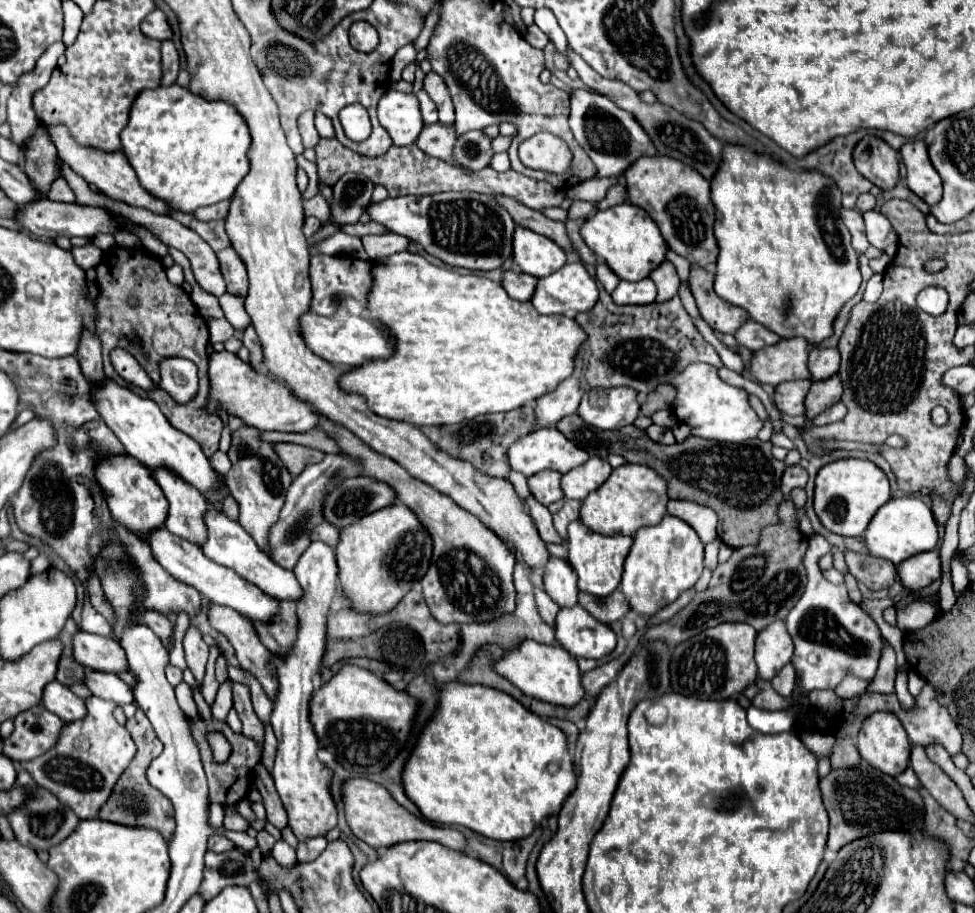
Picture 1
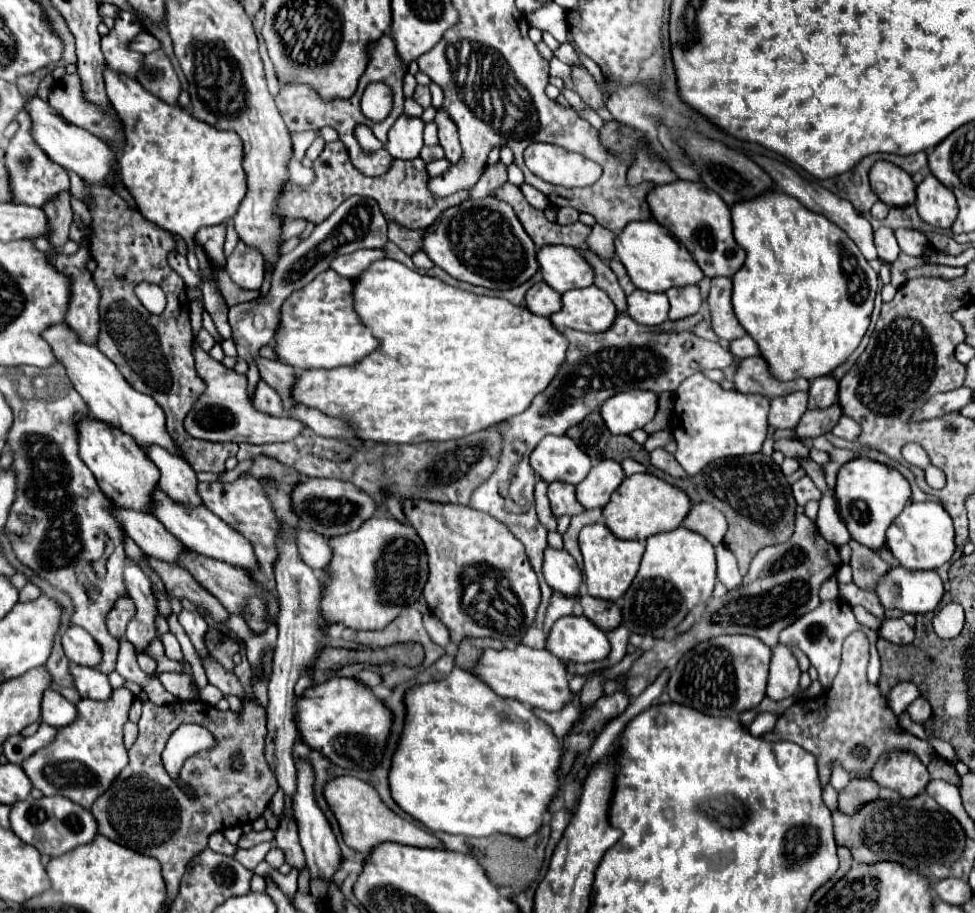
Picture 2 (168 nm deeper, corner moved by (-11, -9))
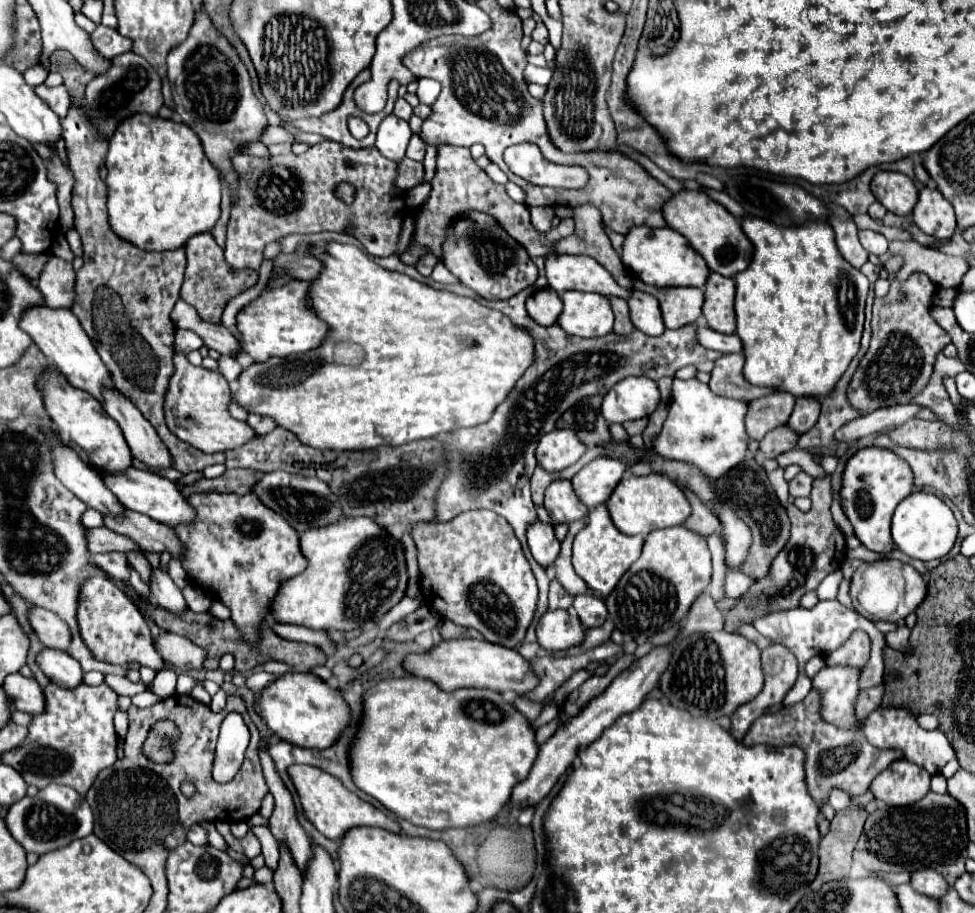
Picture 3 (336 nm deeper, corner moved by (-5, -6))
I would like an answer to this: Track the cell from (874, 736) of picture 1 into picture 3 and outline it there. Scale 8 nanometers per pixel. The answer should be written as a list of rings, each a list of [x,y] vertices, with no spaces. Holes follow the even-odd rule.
[[[896,760],[874,778],[870,792],[888,806],[910,806],[930,792],[930,776],[914,762]]]

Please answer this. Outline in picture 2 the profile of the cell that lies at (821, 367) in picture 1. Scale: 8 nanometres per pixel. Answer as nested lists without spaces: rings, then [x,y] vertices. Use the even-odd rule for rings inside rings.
[[[824,375],[824,377],[816,377],[810,385],[810,409],[824,409],[830,407],[832,403],[838,401],[838,381],[834,379],[834,375]]]

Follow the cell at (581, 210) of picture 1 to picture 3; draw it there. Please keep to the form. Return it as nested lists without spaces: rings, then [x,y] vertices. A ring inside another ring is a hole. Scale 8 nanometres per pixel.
[[[440,146],[438,150],[438,168],[436,168],[436,176],[432,178],[432,190],[426,198],[426,202],[416,210],[414,216],[414,232],[412,232],[412,240],[410,240],[410,248],[406,248],[406,252],[400,254],[400,262],[408,264],[408,266],[416,266],[416,262],[426,254],[434,254],[438,260],[442,260],[442,244],[448,236],[448,228],[450,222],[454,222],[454,218],[462,218],[462,214],[470,214],[470,210],[482,210],[486,214],[490,214],[494,220],[500,222],[500,226],[504,226],[504,230],[516,238],[516,242],[520,242],[526,252],[530,254],[530,258],[536,256],[548,256],[552,252],[552,246],[564,238],[570,236],[574,232],[574,220],[572,218],[564,218],[560,220],[560,224],[556,228],[552,228],[548,234],[540,234],[534,230],[534,226],[530,224],[530,212],[526,206],[514,202],[502,184],[492,182],[486,172],[482,168],[476,166],[476,162],[470,156],[468,148],[458,148],[458,146]]]

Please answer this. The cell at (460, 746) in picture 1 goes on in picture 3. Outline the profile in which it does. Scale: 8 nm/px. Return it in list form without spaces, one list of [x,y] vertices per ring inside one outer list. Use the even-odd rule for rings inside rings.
[[[404,676],[380,680],[362,694],[362,718],[348,748],[348,766],[354,784],[394,816],[416,826],[444,830],[476,826],[496,816],[510,800],[514,784],[528,776],[536,756],[534,730],[498,692],[478,688],[444,692],[430,680]]]

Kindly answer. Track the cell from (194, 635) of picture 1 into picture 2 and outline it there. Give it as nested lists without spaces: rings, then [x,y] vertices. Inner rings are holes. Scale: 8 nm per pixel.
[[[186,609],[178,615],[178,621],[184,627],[184,631],[188,633],[188,637],[192,641],[192,645],[196,647],[198,655],[210,657],[210,653],[208,653],[208,649],[204,645],[204,637],[206,637],[206,631],[208,631],[208,621],[200,613],[190,613]]]

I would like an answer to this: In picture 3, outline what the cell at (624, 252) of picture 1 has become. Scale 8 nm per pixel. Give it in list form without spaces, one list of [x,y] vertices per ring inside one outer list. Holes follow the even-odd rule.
[[[638,226],[628,232],[622,252],[624,266],[638,276],[642,282],[656,287],[688,287],[704,288],[706,278],[710,276],[710,268],[702,260],[702,256],[692,250],[688,240],[672,228],[648,228]]]

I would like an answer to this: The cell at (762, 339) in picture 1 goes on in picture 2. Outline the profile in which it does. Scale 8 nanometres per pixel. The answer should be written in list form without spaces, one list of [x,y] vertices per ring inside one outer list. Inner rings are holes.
[[[750,335],[742,337],[742,339],[734,339],[730,343],[730,353],[736,357],[752,357],[752,355],[760,355],[760,347],[756,345],[756,341],[752,341]]]

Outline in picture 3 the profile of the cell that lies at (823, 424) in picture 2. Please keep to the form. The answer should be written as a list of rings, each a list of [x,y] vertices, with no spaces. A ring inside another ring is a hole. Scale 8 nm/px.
[[[778,426],[776,430],[772,430],[770,434],[766,434],[760,440],[760,456],[762,458],[776,458],[782,452],[788,452],[796,446],[798,436],[788,428],[788,426]]]

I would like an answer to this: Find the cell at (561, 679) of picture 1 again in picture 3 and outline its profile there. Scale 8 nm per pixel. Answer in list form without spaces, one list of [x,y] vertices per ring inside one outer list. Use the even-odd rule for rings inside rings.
[[[442,640],[438,646],[424,654],[408,654],[402,662],[404,672],[412,676],[420,676],[426,680],[434,680],[442,690],[458,690],[458,688],[488,688],[494,692],[516,692],[524,694],[538,684],[536,674],[532,672],[528,660],[524,660],[516,650],[486,642],[486,640]]]

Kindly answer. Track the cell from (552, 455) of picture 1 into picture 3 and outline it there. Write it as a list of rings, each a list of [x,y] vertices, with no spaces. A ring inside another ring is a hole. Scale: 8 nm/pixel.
[[[556,428],[542,436],[536,450],[536,458],[538,464],[544,466],[548,472],[558,472],[572,466],[584,454],[584,450],[586,446],[570,428]]]

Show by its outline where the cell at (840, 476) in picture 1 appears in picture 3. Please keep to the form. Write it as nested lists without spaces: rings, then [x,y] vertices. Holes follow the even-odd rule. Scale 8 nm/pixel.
[[[870,446],[858,450],[844,468],[842,474],[842,508],[854,526],[856,538],[872,552],[888,554],[894,546],[890,538],[890,520],[896,506],[914,490],[914,474],[906,460],[894,454],[890,448]]]

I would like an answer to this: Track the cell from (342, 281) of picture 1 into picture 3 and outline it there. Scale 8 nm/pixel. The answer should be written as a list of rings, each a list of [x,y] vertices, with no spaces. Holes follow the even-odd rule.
[[[288,282],[280,288],[264,288],[262,294],[236,314],[238,342],[242,350],[256,362],[266,362],[272,356],[288,356],[292,352],[306,352],[322,344],[326,326],[306,308],[308,282]]]

